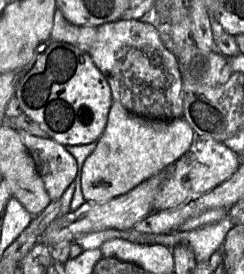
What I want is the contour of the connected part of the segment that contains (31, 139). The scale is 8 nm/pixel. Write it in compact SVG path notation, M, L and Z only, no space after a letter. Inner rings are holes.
M17 131L30 155L37 172L44 182L52 201L59 200L75 180L77 161L66 147L51 138L41 138L25 131Z

